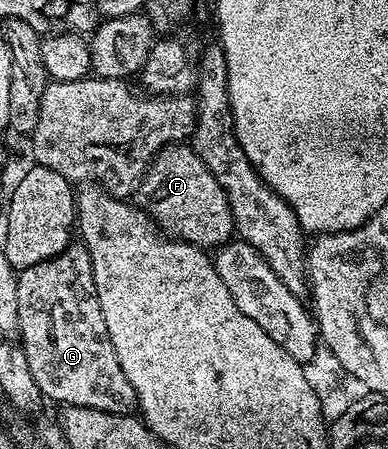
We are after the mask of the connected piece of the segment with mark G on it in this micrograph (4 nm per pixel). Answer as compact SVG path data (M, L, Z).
M72 241L65 252L18 271L17 277L17 332L25 348L25 356L29 356L29 372L33 372L33 380L37 380L37 388L41 388L44 399L51 401L52 398L58 404L66 406L97 408L101 412L132 413L137 406L133 384L129 384L125 371L117 360L113 340L109 340L109 328L105 328L105 316L101 312L101 300L97 296L93 280L93 264L82 241Z

